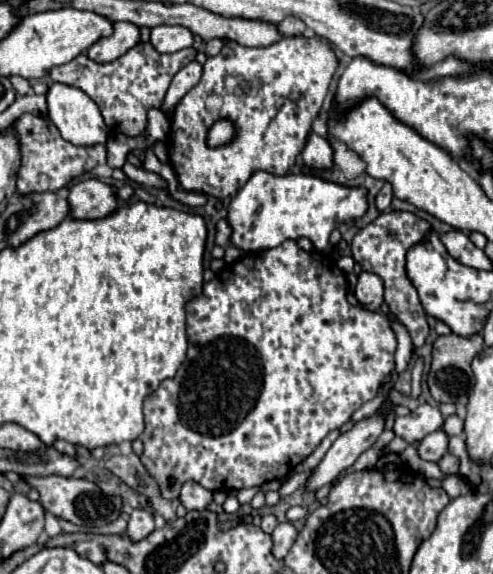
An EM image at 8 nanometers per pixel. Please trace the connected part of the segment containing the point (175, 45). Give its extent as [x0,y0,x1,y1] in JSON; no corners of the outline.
[151,24,193,54]

